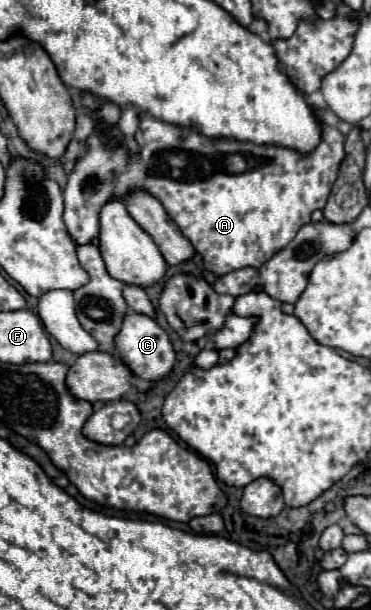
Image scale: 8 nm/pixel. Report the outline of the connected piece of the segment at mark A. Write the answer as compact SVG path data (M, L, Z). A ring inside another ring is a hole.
M141 113L139 129L135 131L135 141L139 145L139 155L125 163L125 153L129 153L123 145L123 137L103 141L107 137L107 127L99 133L93 133L87 139L85 153L73 165L73 171L67 177L67 187L63 191L65 197L65 213L63 221L67 225L69 235L79 243L89 243L99 235L99 201L109 201L111 197L125 199L129 191L145 191L159 199L167 211L167 215L179 225L183 235L193 243L197 253L203 257L203 267L221 277L229 271L241 267L259 267L269 261L277 251L281 251L303 227L309 223L311 213L315 209L323 209L329 197L329 187L337 179L339 165L345 157L343 151L343 135L337 127L323 123L323 139L319 147L311 155L299 155L285 147L273 145L255 145L241 143L235 139L211 139L193 129L171 125Z

